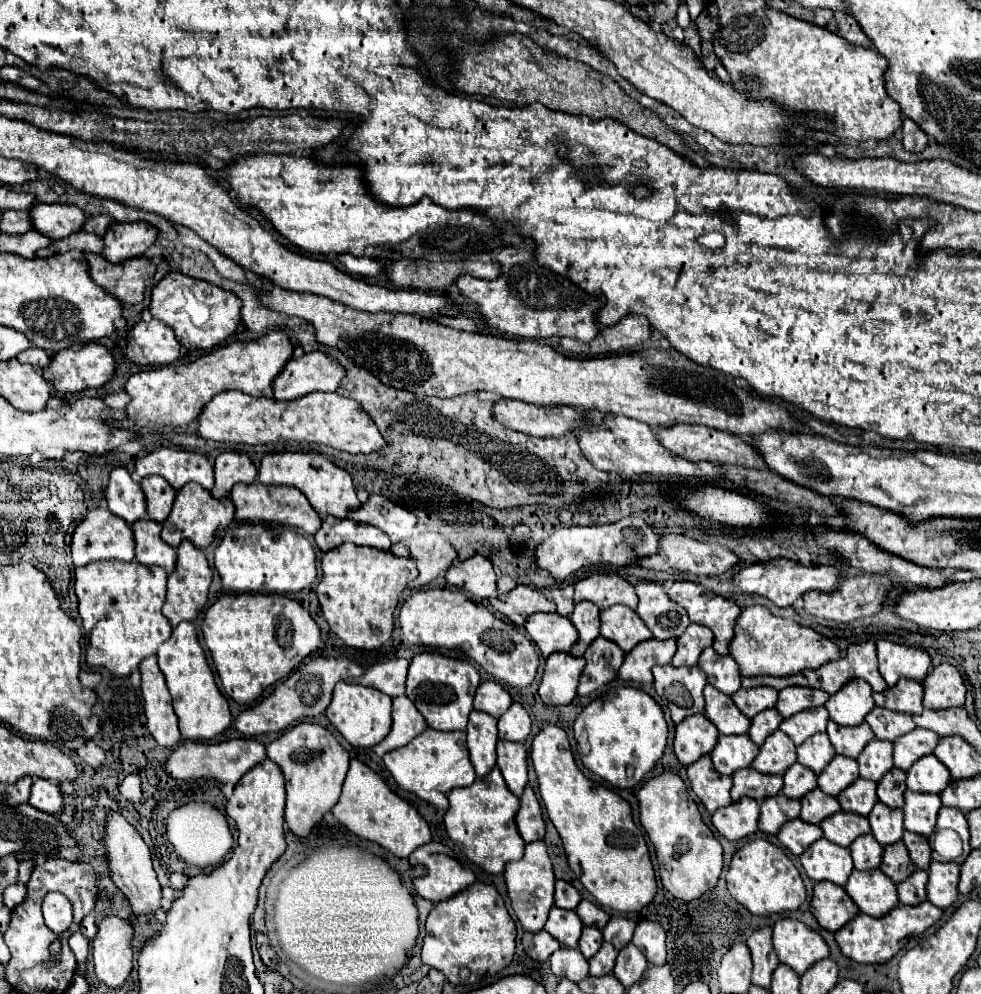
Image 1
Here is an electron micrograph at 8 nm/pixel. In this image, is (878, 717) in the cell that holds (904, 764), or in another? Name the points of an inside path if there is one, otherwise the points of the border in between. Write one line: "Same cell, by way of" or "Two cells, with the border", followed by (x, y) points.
Two cells, with the border (893, 742), (898, 737), (901, 737), (902, 735), (905, 735), (906, 733), (913, 731), (917, 726)

